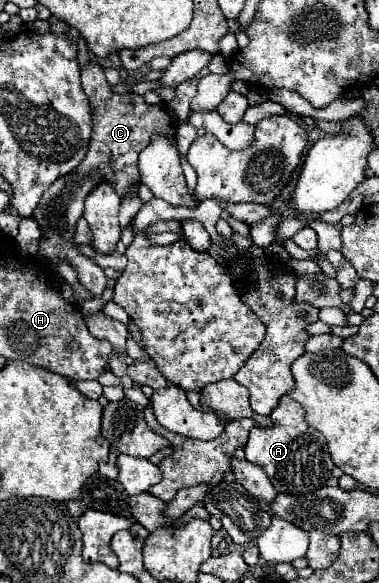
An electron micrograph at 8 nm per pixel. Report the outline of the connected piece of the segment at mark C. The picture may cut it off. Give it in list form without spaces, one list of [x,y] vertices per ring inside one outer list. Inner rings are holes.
[[[89,60],[81,68],[81,84],[93,110],[93,134],[89,142],[89,152],[75,172],[55,180],[51,188],[47,188],[47,192],[43,194],[43,198],[39,200],[33,212],[33,218],[45,230],[45,236],[39,240],[41,242],[39,256],[53,262],[67,258],[75,266],[79,274],[79,282],[91,292],[93,298],[99,298],[109,284],[103,274],[103,268],[99,268],[93,260],[81,256],[73,244],[73,230],[77,220],[83,214],[83,200],[101,180],[111,180],[115,188],[119,190],[119,196],[123,196],[125,188],[131,182],[139,180],[137,158],[139,158],[139,152],[149,144],[151,134],[153,132],[175,134],[175,122],[171,122],[165,106],[149,106],[139,94],[119,96],[111,92],[111,86],[105,80],[103,66],[97,60]]]

